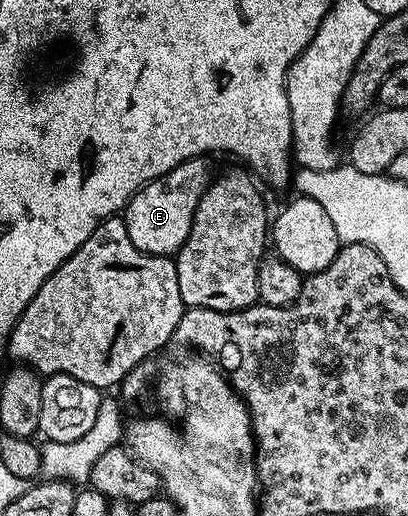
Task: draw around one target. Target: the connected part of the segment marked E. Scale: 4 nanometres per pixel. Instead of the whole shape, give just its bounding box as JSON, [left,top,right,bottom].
[122,158,214,256]

